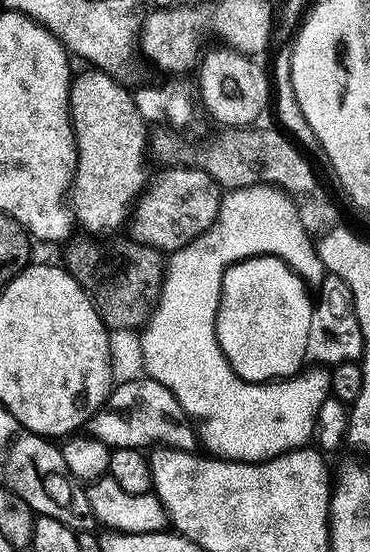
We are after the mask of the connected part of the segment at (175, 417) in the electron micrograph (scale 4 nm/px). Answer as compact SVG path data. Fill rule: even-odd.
M148 376L140 377L133 378L130 382L118 381L114 385L101 411L87 423L88 433L115 450L139 450L162 444L172 447L173 450L196 451L199 446L199 430L183 404L179 404L179 400L175 400L173 393L163 388L163 384Z

